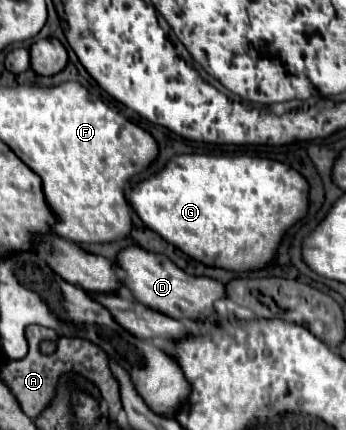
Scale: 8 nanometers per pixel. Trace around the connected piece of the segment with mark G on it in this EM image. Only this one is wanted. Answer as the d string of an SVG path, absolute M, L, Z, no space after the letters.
M174 155L164 169L130 185L126 199L148 229L188 257L230 271L260 269L274 257L282 233L308 209L306 179L282 165L250 155Z

